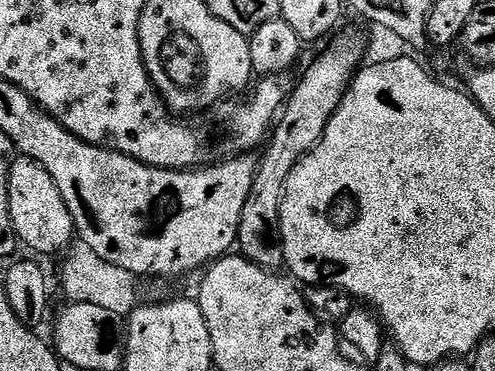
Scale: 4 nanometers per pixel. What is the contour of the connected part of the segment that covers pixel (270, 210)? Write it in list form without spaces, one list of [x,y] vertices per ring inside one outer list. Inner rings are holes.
[[[343,33],[336,38],[338,41],[333,46],[323,50],[310,65],[301,83],[292,88],[279,120],[272,126],[271,136],[264,146],[265,154],[260,154],[255,183],[251,183],[251,195],[247,195],[243,215],[239,218],[237,245],[240,256],[270,271],[286,268],[281,204],[285,198],[287,179],[291,179],[291,171],[295,171],[297,164],[323,139],[327,123],[331,123],[339,103],[345,98],[345,92],[366,60],[364,35]]]

